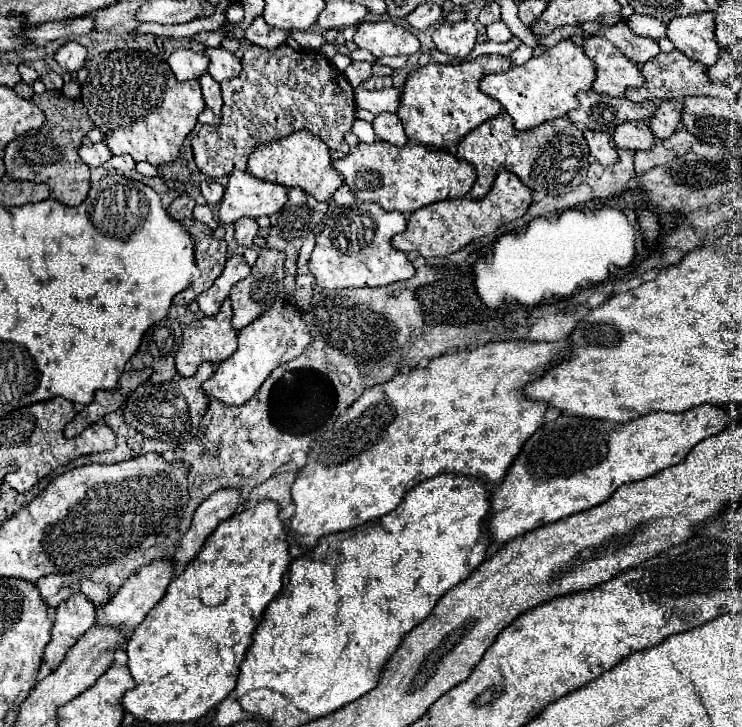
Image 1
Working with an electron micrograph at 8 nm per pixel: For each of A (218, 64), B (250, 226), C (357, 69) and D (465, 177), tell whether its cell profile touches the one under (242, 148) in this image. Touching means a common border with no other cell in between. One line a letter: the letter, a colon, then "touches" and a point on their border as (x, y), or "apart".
A: touches (235, 76)
B: apart
C: touches (347, 80)
D: touches (342, 156)

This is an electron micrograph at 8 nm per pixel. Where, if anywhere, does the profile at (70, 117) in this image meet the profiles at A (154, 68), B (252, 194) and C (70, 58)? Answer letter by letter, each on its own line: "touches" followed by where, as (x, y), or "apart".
A: touches (87, 111)
B: apart
C: apart

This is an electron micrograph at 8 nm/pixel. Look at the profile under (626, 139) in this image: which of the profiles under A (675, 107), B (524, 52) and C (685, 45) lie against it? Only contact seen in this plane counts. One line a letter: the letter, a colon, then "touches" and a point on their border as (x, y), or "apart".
A: touches (652, 132)
B: apart
C: apart

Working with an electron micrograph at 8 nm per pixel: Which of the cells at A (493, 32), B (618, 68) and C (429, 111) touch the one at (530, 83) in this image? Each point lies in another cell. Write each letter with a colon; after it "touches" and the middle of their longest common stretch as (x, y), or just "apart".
A: apart
B: touches (592, 65)
C: touches (487, 93)

